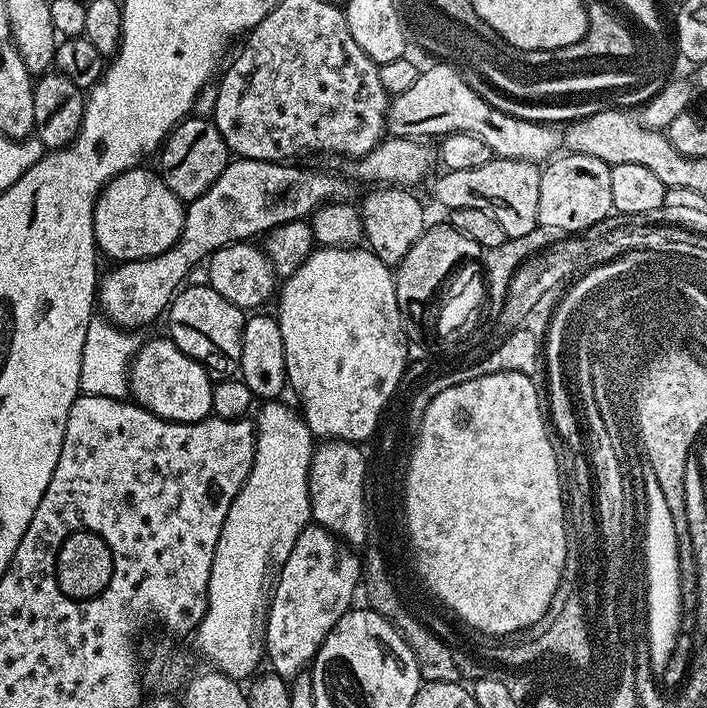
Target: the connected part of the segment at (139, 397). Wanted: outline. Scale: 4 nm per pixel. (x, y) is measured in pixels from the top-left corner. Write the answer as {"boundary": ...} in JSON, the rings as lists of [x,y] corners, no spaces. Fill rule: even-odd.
{"boundary":[[[161,334],[157,340],[148,340],[139,345],[128,370],[128,390],[131,399],[141,408],[150,410],[163,420],[173,420],[176,424],[189,424],[205,420],[212,415],[213,377],[208,375],[194,358],[190,358],[167,335]]]}

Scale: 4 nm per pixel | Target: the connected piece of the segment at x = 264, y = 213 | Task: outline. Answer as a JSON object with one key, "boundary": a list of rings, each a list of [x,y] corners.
{"boundary":[[[229,159],[222,174],[218,174],[214,186],[210,186],[210,190],[206,190],[206,194],[187,201],[182,234],[178,238],[178,242],[174,242],[174,246],[170,246],[170,250],[145,260],[125,260],[117,263],[105,276],[103,273],[99,277],[99,311],[117,328],[141,330],[140,328],[146,327],[158,316],[163,317],[167,313],[168,305],[187,281],[191,269],[196,265],[203,265],[208,257],[222,246],[248,242],[256,238],[252,236],[258,235],[257,237],[259,237],[261,234],[266,234],[271,228],[277,228],[286,222],[311,217],[313,212],[319,210],[321,204],[346,204],[357,199],[357,181],[350,180],[347,176],[339,175],[332,170],[311,172],[308,168],[295,168],[294,165],[295,163],[292,162],[274,160]]]}

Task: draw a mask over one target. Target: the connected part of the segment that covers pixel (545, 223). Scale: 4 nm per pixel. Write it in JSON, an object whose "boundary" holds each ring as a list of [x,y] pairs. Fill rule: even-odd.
{"boundary":[[[568,152],[563,155],[557,155],[543,165],[538,182],[536,222],[539,227],[557,228],[565,234],[584,234],[596,223],[613,215],[610,198],[612,165],[585,152]]]}

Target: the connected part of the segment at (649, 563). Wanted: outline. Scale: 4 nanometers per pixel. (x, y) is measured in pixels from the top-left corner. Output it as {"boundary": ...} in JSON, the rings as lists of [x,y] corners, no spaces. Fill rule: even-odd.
{"boundary":[[[646,472],[646,488],[648,488],[648,498],[654,500],[650,504],[650,518],[644,518],[643,525],[648,530],[648,557],[642,562],[644,571],[644,582],[646,584],[646,622],[648,624],[648,668],[656,676],[661,676],[666,670],[666,666],[675,655],[677,644],[682,632],[682,602],[680,590],[680,567],[678,566],[677,534],[672,521],[671,513],[668,509],[662,489],[655,477],[654,472]]]}

